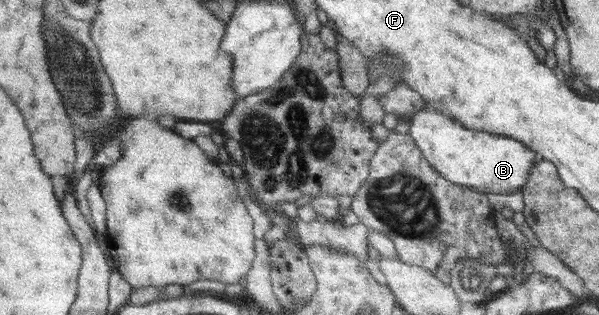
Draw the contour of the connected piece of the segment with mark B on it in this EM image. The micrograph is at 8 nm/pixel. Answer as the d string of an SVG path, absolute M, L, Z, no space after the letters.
M429 107L421 108L409 118L409 136L428 164L450 183L483 194L511 194L527 182L534 167L535 152L519 140L464 128L455 118Z

